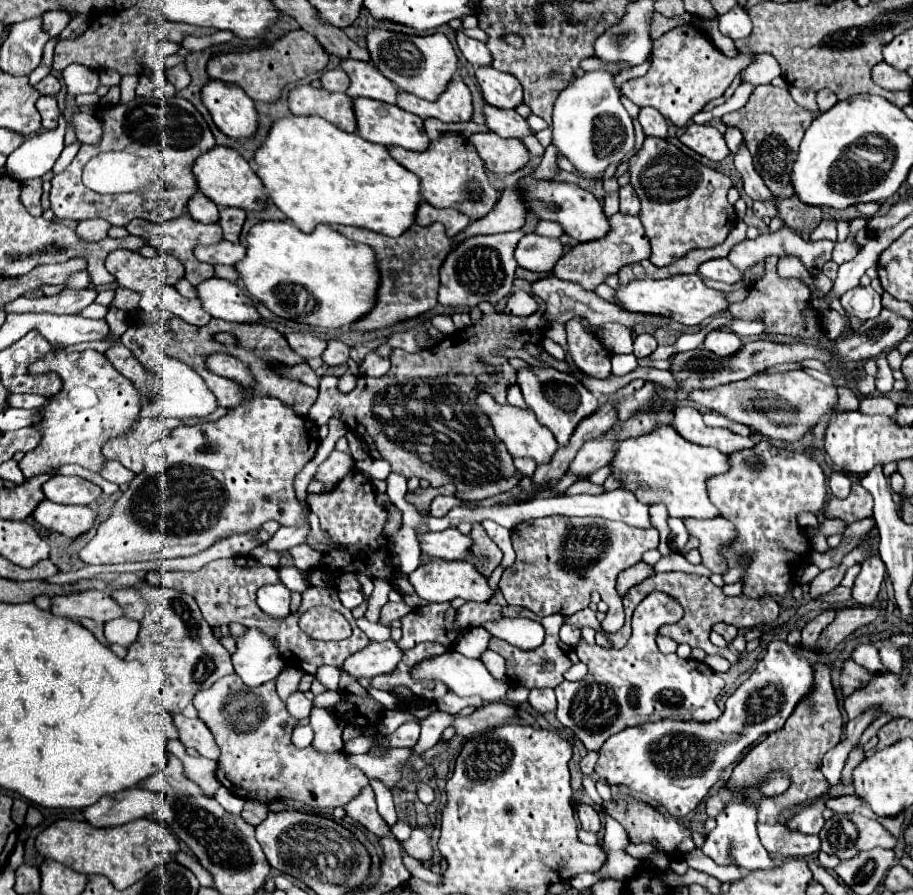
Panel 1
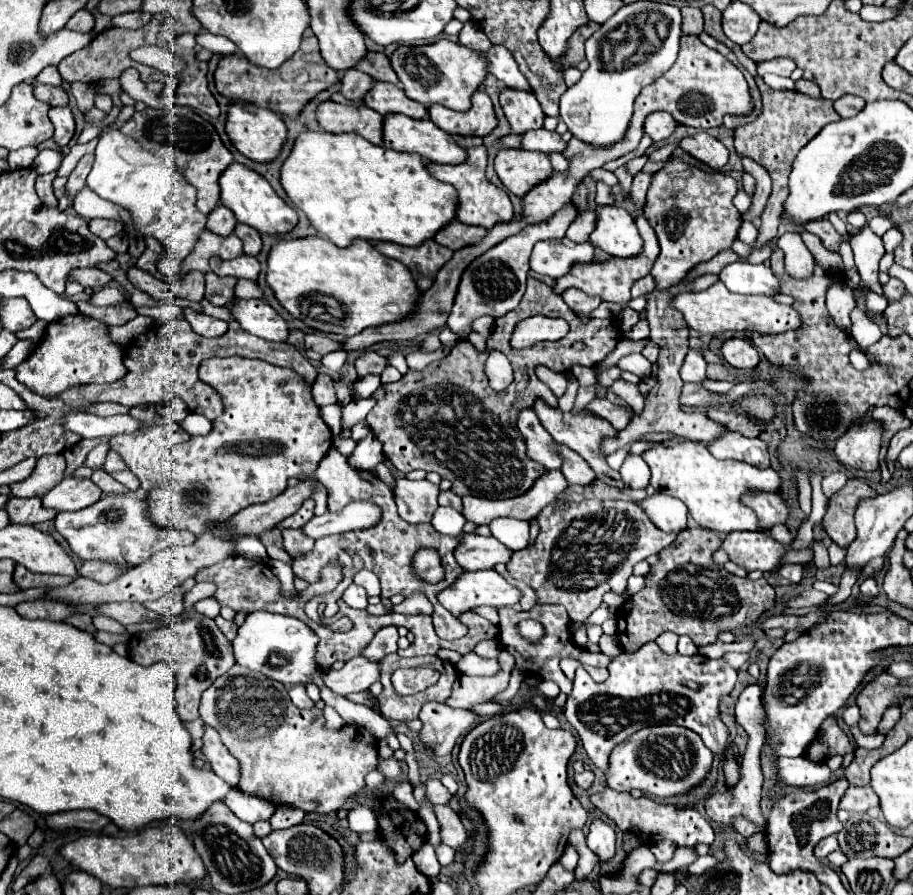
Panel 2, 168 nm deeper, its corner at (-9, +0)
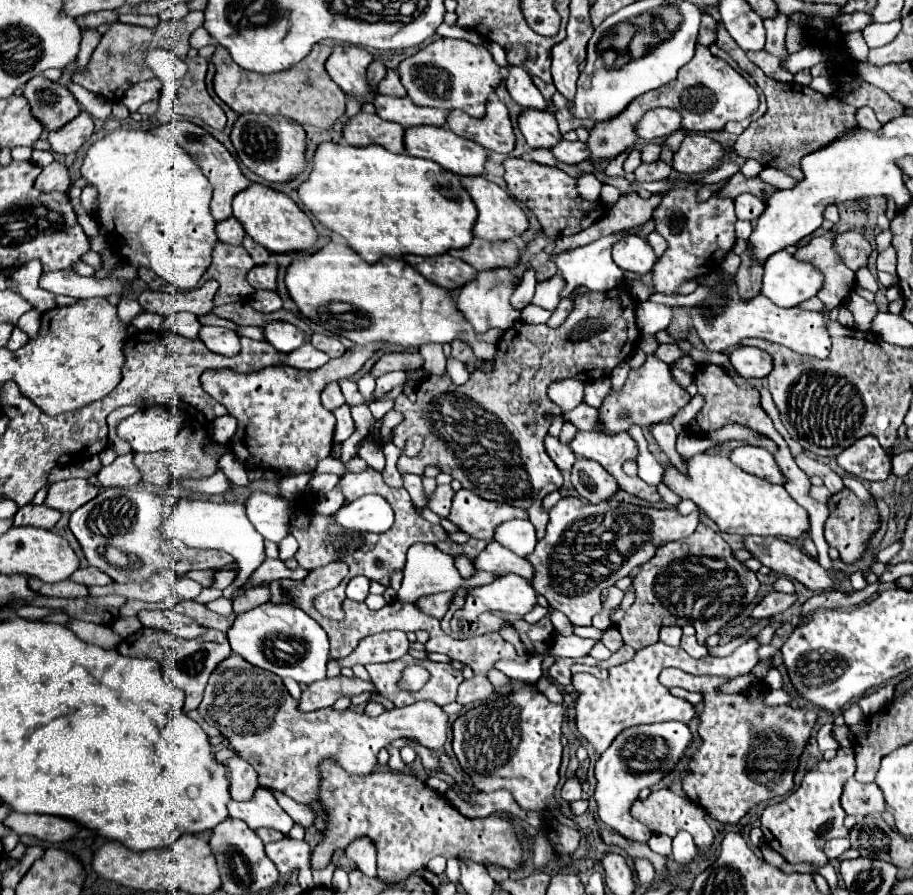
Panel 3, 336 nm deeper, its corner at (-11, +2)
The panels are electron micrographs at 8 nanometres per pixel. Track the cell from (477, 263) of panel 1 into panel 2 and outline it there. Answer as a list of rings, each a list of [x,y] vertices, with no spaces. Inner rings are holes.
[[[564,206],[562,210],[558,210],[552,218],[548,218],[546,222],[534,224],[534,226],[526,226],[522,232],[502,240],[498,246],[490,248],[488,252],[484,252],[480,258],[476,258],[474,262],[468,264],[468,268],[462,274],[460,286],[458,286],[458,294],[456,294],[456,302],[452,306],[452,312],[448,316],[448,328],[452,332],[456,332],[460,338],[466,338],[470,334],[470,326],[476,318],[480,316],[504,316],[506,312],[514,310],[518,306],[518,302],[522,300],[524,288],[526,288],[526,278],[528,278],[528,256],[534,248],[534,244],[538,240],[548,240],[548,238],[564,238],[566,228],[570,226],[570,222],[576,218],[576,210],[574,206]]]

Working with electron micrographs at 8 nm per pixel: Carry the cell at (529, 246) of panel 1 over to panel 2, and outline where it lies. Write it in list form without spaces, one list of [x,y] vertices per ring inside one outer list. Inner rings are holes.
[[[568,238],[540,240],[540,242],[536,242],[536,246],[532,250],[530,268],[538,274],[548,274],[552,278],[560,278],[574,264],[592,262],[592,260],[594,260],[594,248],[590,242],[576,244]]]

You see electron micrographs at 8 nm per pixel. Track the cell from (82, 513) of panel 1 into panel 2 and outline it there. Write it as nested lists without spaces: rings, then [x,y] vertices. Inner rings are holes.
[[[114,494],[104,496],[96,504],[86,506],[78,512],[58,512],[54,518],[56,530],[66,538],[72,552],[76,552],[82,560],[114,560],[126,562],[130,566],[138,566],[146,562],[152,554],[174,546],[174,544],[192,544],[196,540],[194,534],[182,530],[164,530],[146,518],[146,502],[130,496],[130,494]]]

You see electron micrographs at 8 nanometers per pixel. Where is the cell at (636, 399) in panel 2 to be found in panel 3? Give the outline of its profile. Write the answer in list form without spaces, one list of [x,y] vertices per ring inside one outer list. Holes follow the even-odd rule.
[[[654,424],[650,426],[658,446],[662,448],[662,452],[670,458],[670,462],[683,474],[686,474],[686,466],[684,460],[680,458],[680,454],[676,452],[676,438],[678,438],[678,432],[672,428],[672,424]]]

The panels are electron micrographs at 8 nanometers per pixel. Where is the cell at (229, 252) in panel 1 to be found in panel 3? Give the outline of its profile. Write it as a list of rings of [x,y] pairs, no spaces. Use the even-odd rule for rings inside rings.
[[[270,262],[264,266],[254,266],[246,280],[250,280],[250,284],[256,290],[276,290],[276,276],[278,276],[278,262]]]

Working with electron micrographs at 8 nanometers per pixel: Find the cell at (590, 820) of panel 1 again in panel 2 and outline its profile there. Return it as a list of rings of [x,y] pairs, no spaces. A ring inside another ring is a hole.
[[[594,818],[590,824],[590,832],[586,836],[586,844],[592,852],[596,852],[602,860],[610,860],[614,856],[614,844],[616,844],[616,834],[612,826],[602,820]]]

